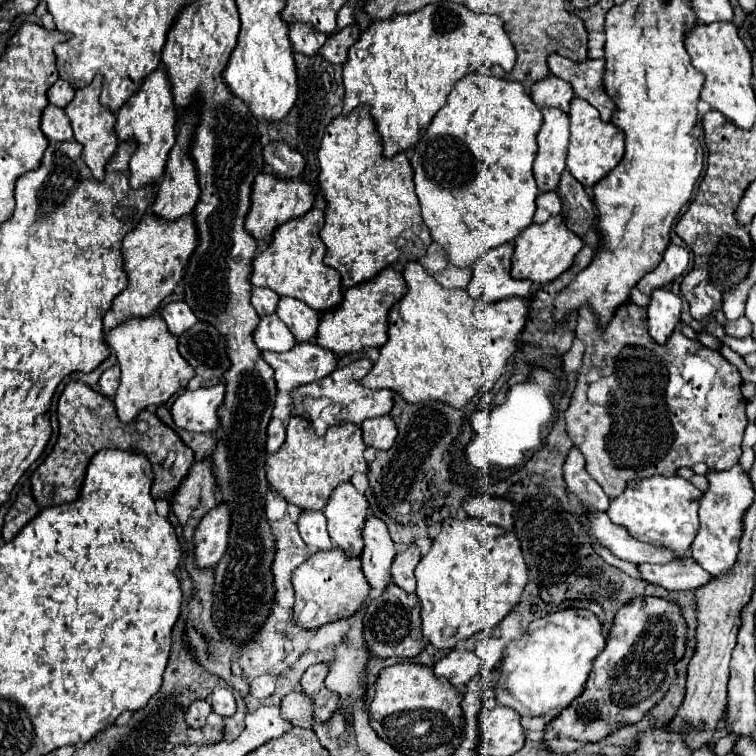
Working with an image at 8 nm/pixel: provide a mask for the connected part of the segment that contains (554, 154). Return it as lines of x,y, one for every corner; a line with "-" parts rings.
542,108
544,124
538,132
538,154
534,160
534,178
540,192
556,190
560,174
566,168
568,116
564,112

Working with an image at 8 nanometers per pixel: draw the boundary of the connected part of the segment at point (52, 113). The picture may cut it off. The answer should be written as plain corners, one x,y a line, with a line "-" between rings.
52,104
44,108
42,114
42,132
48,140
54,142
70,142
72,136
72,128
70,128
70,120
66,120
66,114
62,108
54,108

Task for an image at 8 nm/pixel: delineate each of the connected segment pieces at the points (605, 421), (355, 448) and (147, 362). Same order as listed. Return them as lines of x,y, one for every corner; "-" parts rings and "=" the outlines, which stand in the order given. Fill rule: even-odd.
636,304
622,306
602,328
596,324
596,316
590,306
584,306
578,310
576,338
584,342
586,350
572,400
566,410
566,432
586,460
586,472
602,486
608,498
620,496
628,480
650,478
654,474
674,476
678,468
694,466
696,462
704,462
716,470
726,470
740,460
742,434
748,424
744,412
746,400
740,392
742,378
738,368
724,360
720,352
686,338
678,330
672,332
666,344
654,342
648,334
644,308
-
604,376
614,376
618,382
616,388
610,390
608,402
604,406
586,406
588,384
=
292,416
286,424
278,418
272,418
268,424
268,442
266,450
270,452
266,462
266,478
270,488
278,492
288,504
298,506
300,510
324,510
332,490
352,478
354,472
366,472
364,460
364,440
360,426
342,424
328,428
326,436
316,436
312,424
304,418
-
286,440
286,442
284,442
-
282,446
282,448
280,448
-
274,452
274,454
272,454
=
150,316
150,320
130,320
130,324
120,324
106,336
110,348
116,352
118,366
122,370
120,386
114,398
118,418
122,422
132,422
140,410
148,406
160,406
168,402
178,390
186,388
194,376
194,368
178,352
176,336
166,332
166,322
160,316

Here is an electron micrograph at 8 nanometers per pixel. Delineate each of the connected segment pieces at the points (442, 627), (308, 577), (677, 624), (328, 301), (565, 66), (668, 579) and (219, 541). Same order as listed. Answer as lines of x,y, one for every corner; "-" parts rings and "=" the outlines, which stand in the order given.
444,520
442,532
434,538
430,552
416,566
416,596
420,600
422,634
438,650
452,650
458,642
472,634
494,628
518,602
528,582
526,562
520,550
520,542
514,532
502,532
502,528
488,526
480,520
=
332,548
328,552
316,552
304,564
300,564
292,574
294,586
294,622
300,628
316,630
328,622
336,622
342,618
350,618
366,600
370,586
362,576
360,558
346,560
340,548
=
646,598
620,608
608,634
606,648
592,664
586,690
546,726
546,744
550,744
554,752
574,752
588,742
606,738
606,734
620,726
642,720
642,716
668,692
676,676
676,664
684,654
684,640
686,622
680,608
674,608
668,600
=
312,208
304,216
292,218
286,224
278,226
270,246
254,258
254,264
252,264
254,270
250,276
252,286
270,288
278,296
298,298
318,312
324,312
340,304
342,302
340,274
322,262
326,254
326,246
320,240
322,220
324,220
324,212
318,208
=
558,54
548,56
548,68
552,76
562,78
572,84
572,90
578,98
588,100
598,112
602,122
610,122
614,112
614,102
606,96
602,76
604,76
604,60
586,60
586,62
572,62
=
692,556
682,560
678,558
668,564
640,564
640,574
644,580
666,590
696,590
712,580
712,576
694,562
=
224,504
212,508
194,530
194,566
212,568
226,552
230,512

